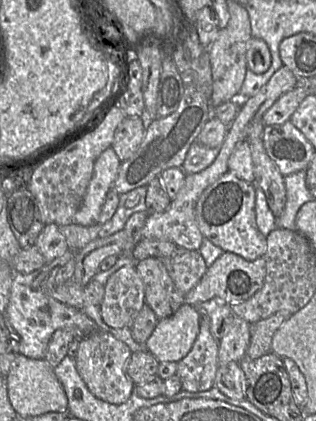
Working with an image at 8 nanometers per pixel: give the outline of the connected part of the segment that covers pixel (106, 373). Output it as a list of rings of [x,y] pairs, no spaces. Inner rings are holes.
[[[96,330],[80,339],[74,361],[79,376],[97,399],[119,405],[130,398],[135,387],[127,375],[127,363],[131,354],[126,344],[109,333]]]

